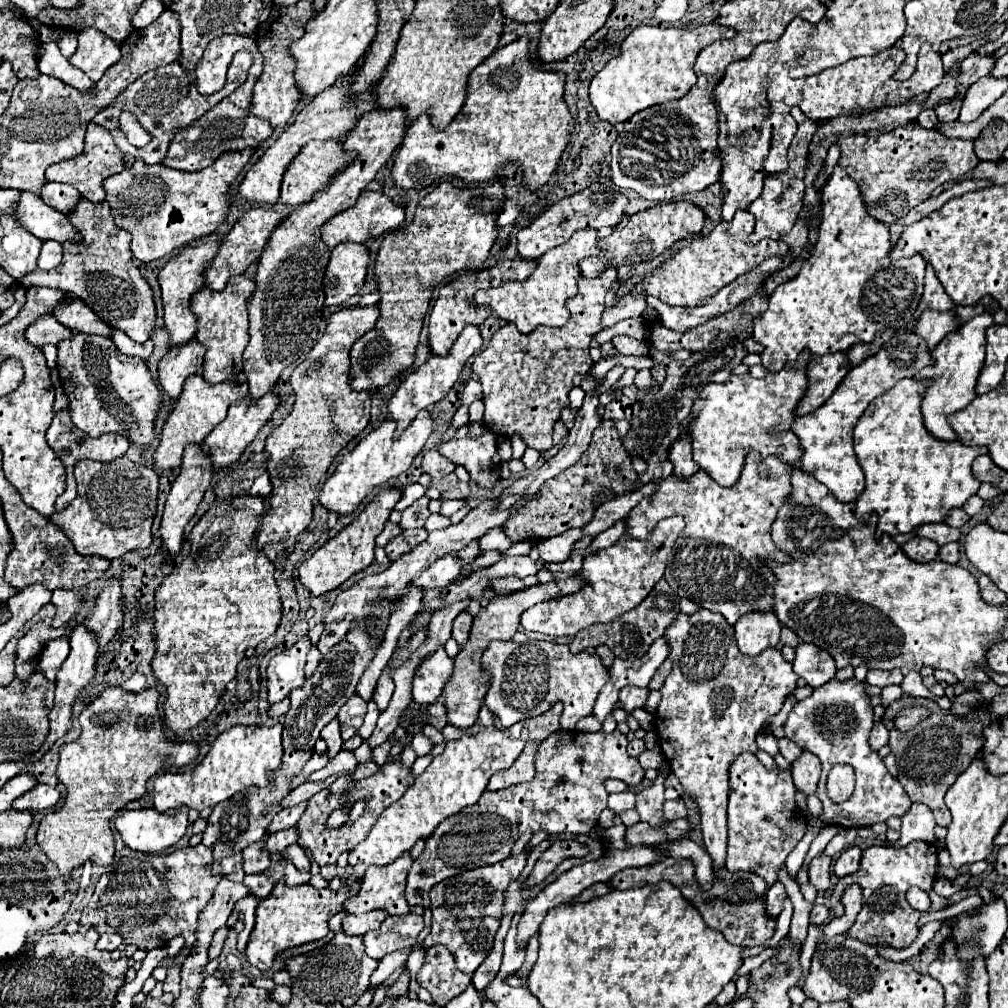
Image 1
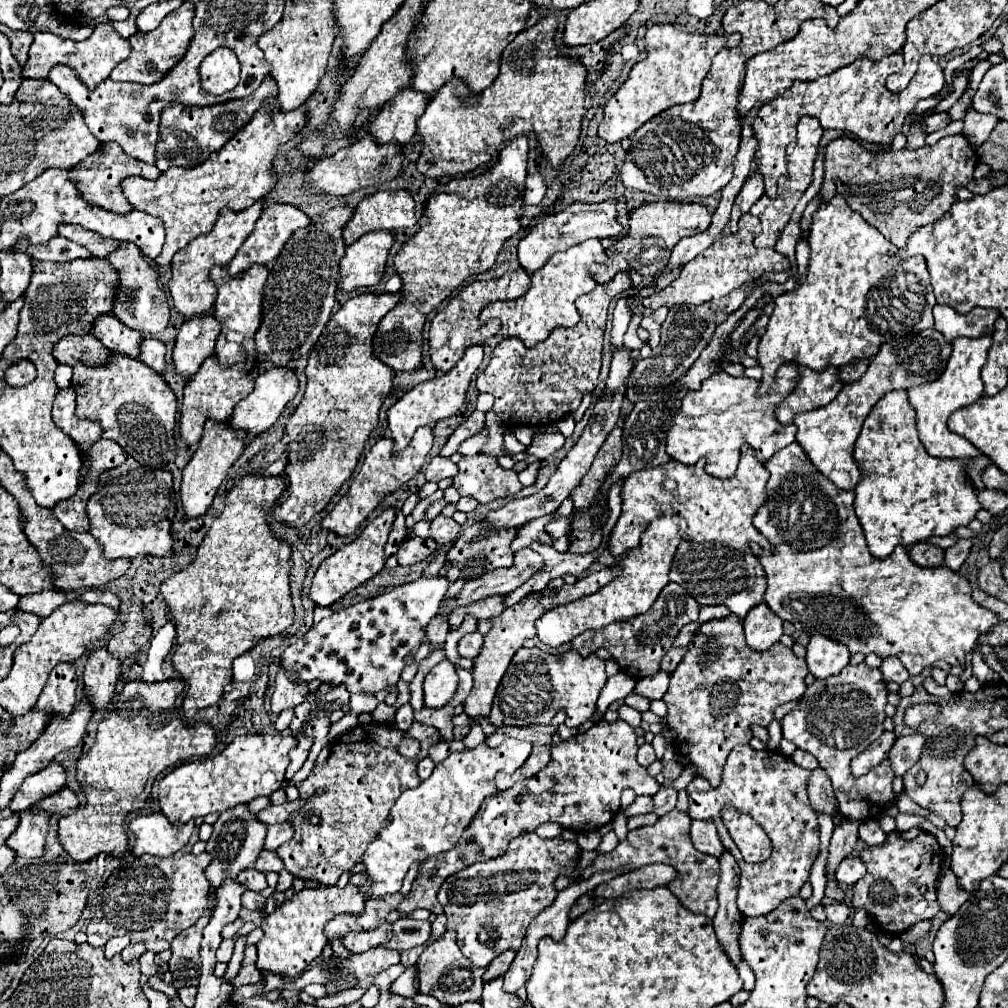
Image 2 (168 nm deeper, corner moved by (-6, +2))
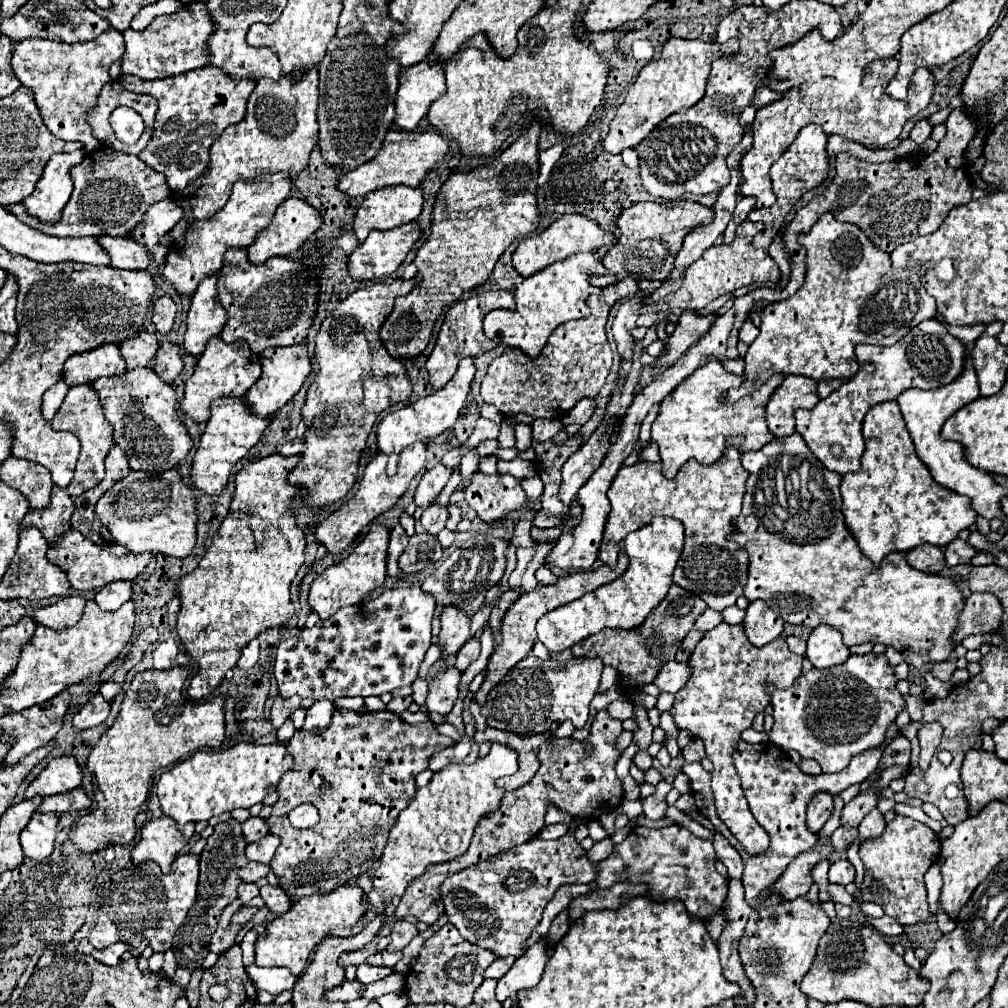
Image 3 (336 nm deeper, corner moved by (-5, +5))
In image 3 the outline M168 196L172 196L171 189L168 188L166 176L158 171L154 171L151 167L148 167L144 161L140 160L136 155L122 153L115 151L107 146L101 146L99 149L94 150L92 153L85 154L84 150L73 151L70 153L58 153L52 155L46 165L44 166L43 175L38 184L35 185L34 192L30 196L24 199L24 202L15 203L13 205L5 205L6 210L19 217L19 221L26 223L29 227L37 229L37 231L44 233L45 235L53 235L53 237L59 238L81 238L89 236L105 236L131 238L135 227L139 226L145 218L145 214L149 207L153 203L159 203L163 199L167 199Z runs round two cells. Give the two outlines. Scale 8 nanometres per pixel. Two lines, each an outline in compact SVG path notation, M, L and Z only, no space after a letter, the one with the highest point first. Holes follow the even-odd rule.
M101 146L94 152L85 154L82 162L70 171L73 191L58 221L53 224L39 221L36 217L30 216L23 202L5 205L6 210L19 217L22 223L53 237L81 238L109 235L131 238L135 227L143 222L149 207L172 196L164 174L148 167L136 155L115 151L107 146Z
M84 150L61 152L50 157L34 192L24 199L23 204L30 216L52 224L60 219L73 191L70 170L79 165L84 157Z

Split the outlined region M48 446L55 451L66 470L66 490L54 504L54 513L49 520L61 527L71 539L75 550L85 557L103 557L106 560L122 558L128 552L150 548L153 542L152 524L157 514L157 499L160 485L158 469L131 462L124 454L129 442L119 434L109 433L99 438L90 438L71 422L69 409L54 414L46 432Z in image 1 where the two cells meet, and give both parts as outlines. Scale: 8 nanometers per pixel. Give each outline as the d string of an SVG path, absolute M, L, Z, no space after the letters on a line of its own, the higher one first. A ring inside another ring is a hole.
M65 409L60 414L54 414L53 421L46 432L48 446L55 451L58 458L63 462L66 470L66 490L58 497L54 504L54 512L62 512L71 501L77 496L76 477L74 477L74 466L81 460L96 460L98 462L112 462L121 458L129 448L129 442L119 434L109 433L99 438L90 438L83 430L79 430L71 422L69 409Z
M121 456L112 462L81 460L74 466L77 496L62 512L54 512L51 522L61 527L71 539L75 550L85 557L103 557L106 560L122 558L128 552L150 548L153 542L152 524L157 514L157 499L160 485L158 469L131 462L127 456Z

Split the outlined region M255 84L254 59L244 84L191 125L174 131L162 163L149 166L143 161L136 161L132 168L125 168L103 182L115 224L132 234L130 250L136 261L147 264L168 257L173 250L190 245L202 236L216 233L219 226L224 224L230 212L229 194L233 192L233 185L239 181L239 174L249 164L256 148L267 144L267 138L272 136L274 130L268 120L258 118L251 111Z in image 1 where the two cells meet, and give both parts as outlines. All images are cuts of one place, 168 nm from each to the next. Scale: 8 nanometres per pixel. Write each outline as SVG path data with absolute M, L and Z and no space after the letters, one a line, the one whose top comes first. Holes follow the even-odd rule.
M254 59L244 84L191 125L180 131L174 131L162 164L175 170L197 172L216 162L217 158L227 151L242 151L248 147L257 148L267 144L267 138L272 136L274 129L268 120L258 118L251 111L255 84Z
M253 147L242 151L227 151L207 168L190 173L169 168L162 163L149 166L143 161L136 161L132 168L125 168L118 174L106 178L103 182L106 201L111 208L115 224L132 234L130 250L134 259L147 264L159 258L168 257L173 250L190 245L202 236L216 233L230 212L229 194L233 192L233 185L239 181L239 174L249 164L255 151L256 148Z

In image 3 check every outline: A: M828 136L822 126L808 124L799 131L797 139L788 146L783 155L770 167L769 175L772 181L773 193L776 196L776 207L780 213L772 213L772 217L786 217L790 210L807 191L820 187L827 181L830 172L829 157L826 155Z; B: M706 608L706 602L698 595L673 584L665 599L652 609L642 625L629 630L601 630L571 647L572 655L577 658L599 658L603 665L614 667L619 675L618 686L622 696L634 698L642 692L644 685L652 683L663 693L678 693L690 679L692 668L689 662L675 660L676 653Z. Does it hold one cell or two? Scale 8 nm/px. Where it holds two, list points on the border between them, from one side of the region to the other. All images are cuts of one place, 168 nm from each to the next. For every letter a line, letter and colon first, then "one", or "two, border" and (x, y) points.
A: one
B: two, border (674, 660), (669, 660), (657, 672), (653, 683)

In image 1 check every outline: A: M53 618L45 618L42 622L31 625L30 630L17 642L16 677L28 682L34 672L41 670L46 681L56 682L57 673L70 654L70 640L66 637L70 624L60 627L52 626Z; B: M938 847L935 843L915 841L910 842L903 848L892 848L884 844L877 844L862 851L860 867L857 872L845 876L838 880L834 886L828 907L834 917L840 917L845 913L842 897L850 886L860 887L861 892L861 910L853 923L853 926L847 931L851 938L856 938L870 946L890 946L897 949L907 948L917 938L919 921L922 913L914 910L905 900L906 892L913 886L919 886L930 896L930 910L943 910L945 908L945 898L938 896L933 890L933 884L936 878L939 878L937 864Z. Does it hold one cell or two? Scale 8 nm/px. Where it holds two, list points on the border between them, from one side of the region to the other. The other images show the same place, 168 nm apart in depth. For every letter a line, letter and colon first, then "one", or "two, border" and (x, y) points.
A: two, border (65, 637), (52, 639), (43, 648), (38, 661), (39, 668)
B: one

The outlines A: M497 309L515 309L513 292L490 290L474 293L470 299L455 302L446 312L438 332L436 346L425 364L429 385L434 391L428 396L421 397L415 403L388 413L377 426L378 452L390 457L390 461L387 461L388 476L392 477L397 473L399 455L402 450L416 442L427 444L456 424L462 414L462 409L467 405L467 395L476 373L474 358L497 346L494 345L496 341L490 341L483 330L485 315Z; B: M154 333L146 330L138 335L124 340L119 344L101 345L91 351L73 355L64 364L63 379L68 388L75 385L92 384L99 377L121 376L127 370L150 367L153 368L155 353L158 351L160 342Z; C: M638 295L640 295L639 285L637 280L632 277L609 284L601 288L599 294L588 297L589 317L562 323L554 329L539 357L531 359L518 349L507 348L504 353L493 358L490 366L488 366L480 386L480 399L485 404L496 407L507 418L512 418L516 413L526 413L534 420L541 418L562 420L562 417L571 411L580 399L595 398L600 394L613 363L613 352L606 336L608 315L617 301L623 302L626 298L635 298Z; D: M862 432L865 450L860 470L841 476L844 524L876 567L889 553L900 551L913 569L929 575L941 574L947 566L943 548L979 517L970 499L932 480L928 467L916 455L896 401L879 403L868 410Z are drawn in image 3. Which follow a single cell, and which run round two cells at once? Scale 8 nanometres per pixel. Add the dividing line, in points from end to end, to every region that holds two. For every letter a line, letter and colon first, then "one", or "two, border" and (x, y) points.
A: two, border (473, 358), (471, 356), (463, 357), (446, 384), (434, 391)
B: two, border (119, 344), (118, 348), (127, 369)
C: one
D: two, border (942, 548), (934, 544), (925, 543), (911, 548), (905, 554)

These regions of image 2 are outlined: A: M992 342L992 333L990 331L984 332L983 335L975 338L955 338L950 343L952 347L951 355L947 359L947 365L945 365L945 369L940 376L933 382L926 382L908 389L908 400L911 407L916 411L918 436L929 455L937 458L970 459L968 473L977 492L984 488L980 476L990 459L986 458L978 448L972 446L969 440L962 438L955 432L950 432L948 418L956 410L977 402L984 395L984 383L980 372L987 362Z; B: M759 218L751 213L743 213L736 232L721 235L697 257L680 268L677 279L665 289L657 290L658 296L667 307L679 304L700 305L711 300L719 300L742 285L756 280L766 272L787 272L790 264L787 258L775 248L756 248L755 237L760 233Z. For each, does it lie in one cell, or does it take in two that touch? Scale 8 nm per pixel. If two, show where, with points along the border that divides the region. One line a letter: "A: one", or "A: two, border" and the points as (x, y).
A: one
B: one

